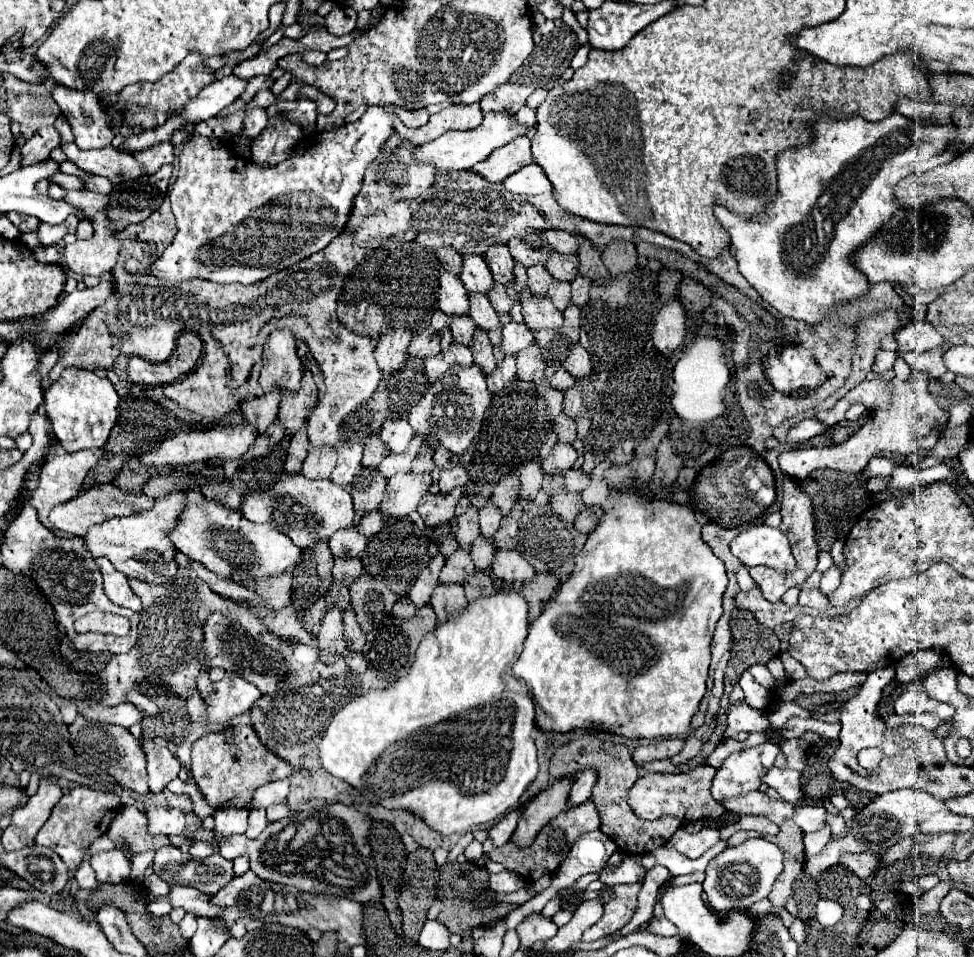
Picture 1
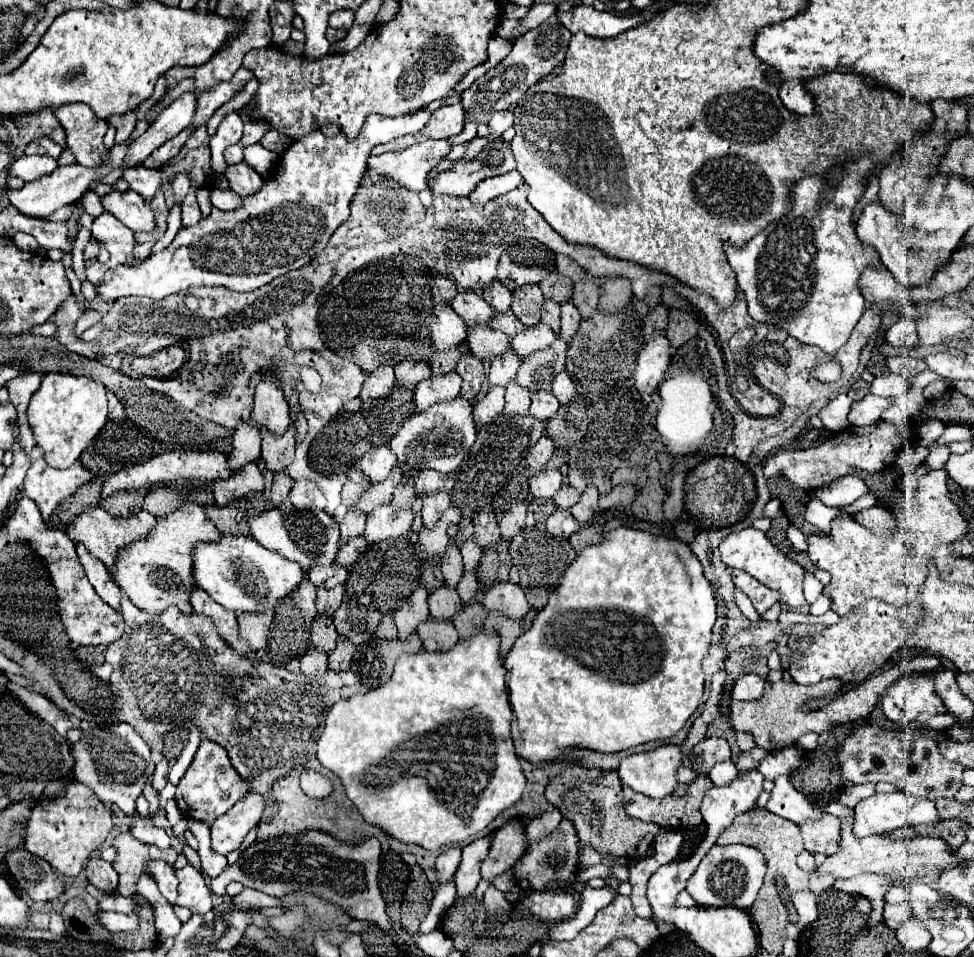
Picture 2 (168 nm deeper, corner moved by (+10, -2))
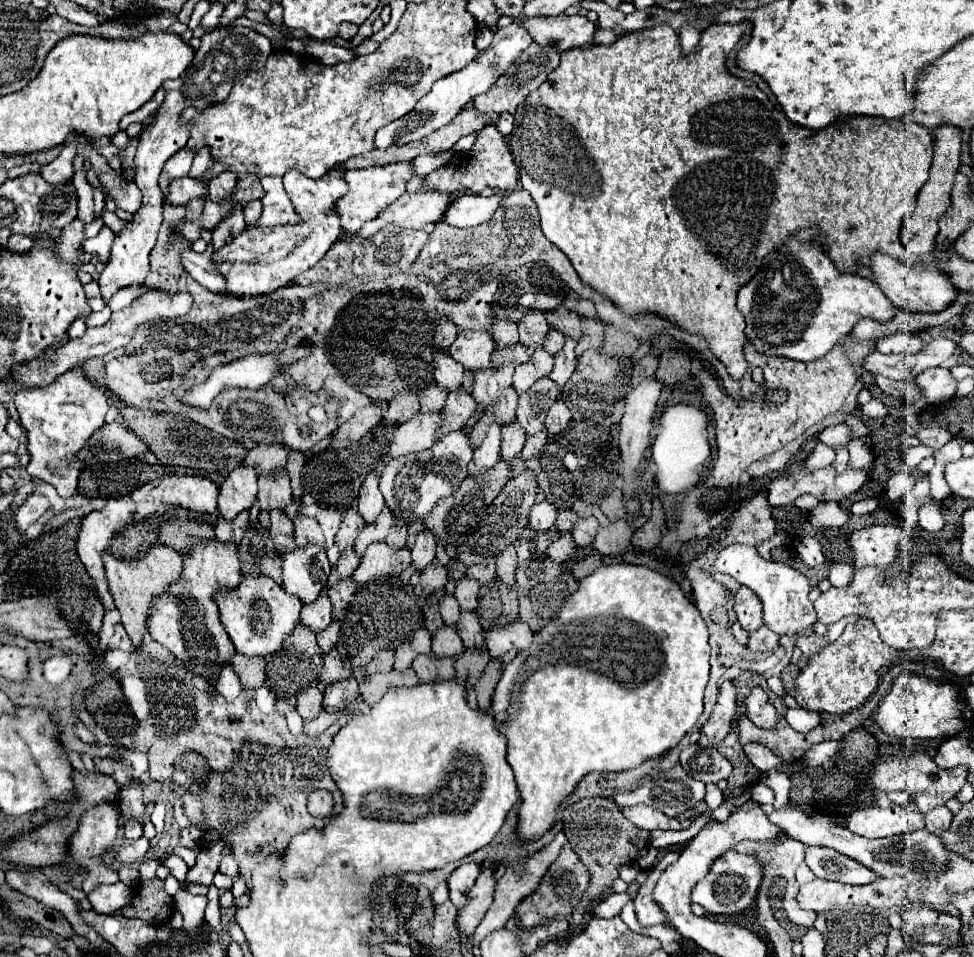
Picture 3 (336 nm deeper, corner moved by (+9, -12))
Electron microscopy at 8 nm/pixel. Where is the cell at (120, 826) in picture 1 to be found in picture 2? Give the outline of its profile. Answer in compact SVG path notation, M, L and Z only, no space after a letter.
M129 832L119 834L113 840L113 848L117 850L117 856L113 860L113 868L119 874L119 892L123 896L135 894L137 878L147 872L147 868L145 868L147 858L159 858L159 860L165 860L167 864L173 864L177 858L175 848L161 850L157 846L141 844Z

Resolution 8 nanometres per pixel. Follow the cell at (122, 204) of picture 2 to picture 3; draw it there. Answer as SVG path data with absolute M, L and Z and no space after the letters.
M212 242L207 246L208 248L202 254L192 252L190 248L182 254L182 264L186 268L186 272L198 282L202 284L206 290L214 292L214 294L226 294L224 288L224 276L220 276L220 270L216 270L216 264L212 262L213 244Z

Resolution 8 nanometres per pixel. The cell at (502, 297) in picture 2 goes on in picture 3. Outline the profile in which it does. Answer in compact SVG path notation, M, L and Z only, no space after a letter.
M496 320L492 326L492 338L498 348L518 344L518 326L510 320Z

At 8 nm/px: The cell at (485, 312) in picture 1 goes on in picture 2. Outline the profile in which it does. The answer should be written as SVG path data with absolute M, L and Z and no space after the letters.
M475 326L475 330L467 332L467 346L475 358L483 362L491 362L493 356L503 354L509 346L511 338L501 330L493 330L491 326Z

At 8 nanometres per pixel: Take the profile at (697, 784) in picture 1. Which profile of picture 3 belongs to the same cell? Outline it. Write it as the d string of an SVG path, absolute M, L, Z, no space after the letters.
M638 804L638 806L630 806L630 808L624 808L622 814L634 822L638 828L642 830L684 830L692 824L692 818L680 822L676 818L670 818L666 814L662 814L660 810L656 808L650 808L650 806L644 806L644 804Z

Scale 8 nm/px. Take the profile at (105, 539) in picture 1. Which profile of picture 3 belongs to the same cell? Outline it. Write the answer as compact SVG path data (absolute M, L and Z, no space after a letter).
M218 540L198 542L184 558L184 570L180 582L172 584L170 592L154 600L154 608L148 620L150 636L160 642L174 658L182 660L184 666L204 678L218 680L222 668L232 662L234 650L228 634L220 622L216 594L236 588L242 580L238 550L234 544L222 544Z

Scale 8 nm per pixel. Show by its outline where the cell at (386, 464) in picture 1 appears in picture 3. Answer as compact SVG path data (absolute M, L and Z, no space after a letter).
M384 508L384 510L380 512L378 520L376 520L374 524L368 524L368 526L360 532L360 536L358 536L356 544L354 544L354 548L356 548L356 552L358 552L360 558L364 556L368 544L372 544L372 542L384 542L386 534L388 534L388 530L390 530L392 526L392 520L394 520L394 518L392 518L390 510Z

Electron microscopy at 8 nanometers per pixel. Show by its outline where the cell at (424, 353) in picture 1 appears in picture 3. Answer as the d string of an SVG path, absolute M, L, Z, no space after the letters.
M414 392L398 394L388 404L388 410L382 418L382 424L404 424L406 420L412 420L412 416L418 414L418 408L420 408L418 394L414 394Z

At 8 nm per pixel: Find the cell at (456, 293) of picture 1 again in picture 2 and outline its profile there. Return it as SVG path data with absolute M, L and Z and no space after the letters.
M435 306L431 314L431 340L437 350L459 346L465 340L467 326L457 318L451 306Z

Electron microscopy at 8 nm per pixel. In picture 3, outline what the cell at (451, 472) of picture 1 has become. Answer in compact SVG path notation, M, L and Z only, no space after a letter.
M420 532L416 536L416 544L410 552L412 552L412 566L418 572L422 572L426 566L430 566L436 556L436 538L432 536L432 532Z

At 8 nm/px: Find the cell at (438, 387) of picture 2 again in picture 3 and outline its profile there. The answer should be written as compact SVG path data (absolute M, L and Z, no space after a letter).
M420 412L406 424L398 426L388 444L388 452L380 460L380 466L388 464L388 460L394 460L398 456L406 456L430 448L434 444L434 432L438 430L438 426L440 426L440 412L434 414Z

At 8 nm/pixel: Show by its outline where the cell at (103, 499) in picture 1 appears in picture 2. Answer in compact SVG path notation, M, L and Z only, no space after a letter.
M93 506L91 510L83 510L83 514L79 514L79 518L75 518L75 522L71 522L71 530L67 530L67 536L75 544L85 544L85 548L95 558L103 560L111 572L111 566L115 562L115 550L119 546L133 542L133 540L141 538L143 534L147 534L153 524L155 524L155 516L151 516L145 510L141 510L137 516L131 516L131 518L111 518L111 514L107 514L101 506Z

